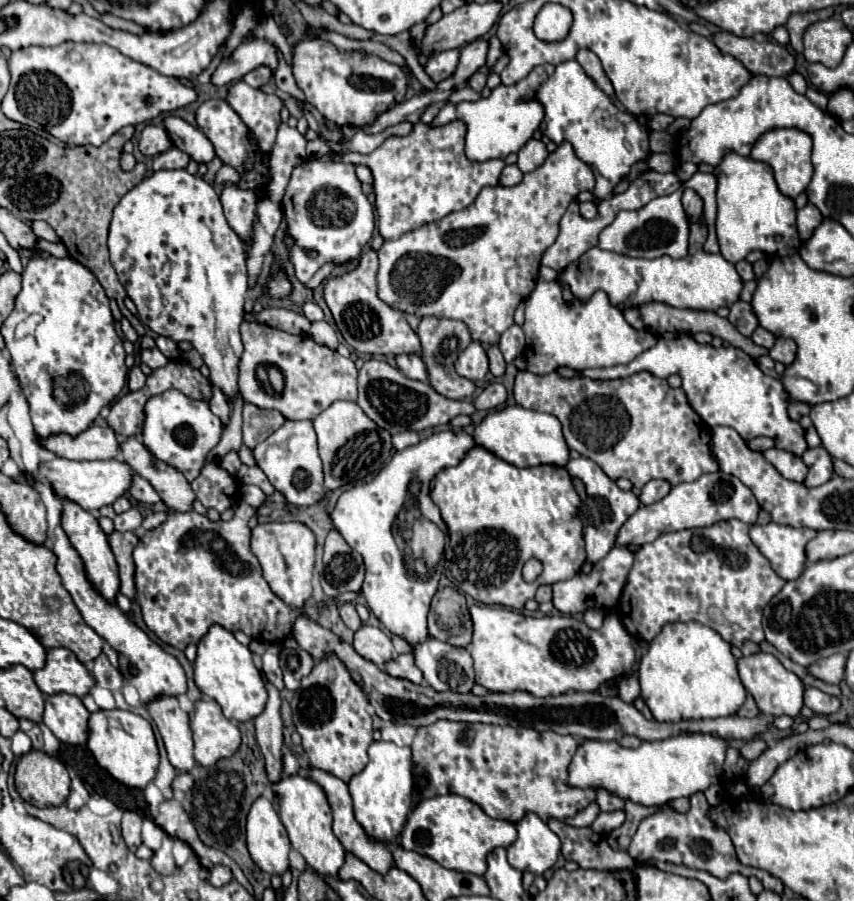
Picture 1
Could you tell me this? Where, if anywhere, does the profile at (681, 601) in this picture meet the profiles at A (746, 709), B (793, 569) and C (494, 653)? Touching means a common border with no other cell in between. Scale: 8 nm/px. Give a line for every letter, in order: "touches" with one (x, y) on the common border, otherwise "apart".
A: apart
B: touches (764, 555)
C: touches (624, 625)

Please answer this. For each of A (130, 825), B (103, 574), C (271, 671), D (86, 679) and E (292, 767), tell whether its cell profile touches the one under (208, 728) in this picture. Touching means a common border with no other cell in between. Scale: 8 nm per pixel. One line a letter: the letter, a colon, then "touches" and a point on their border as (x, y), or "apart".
A: apart
B: apart
C: apart
D: apart
E: apart

